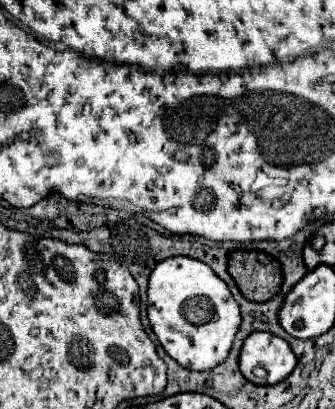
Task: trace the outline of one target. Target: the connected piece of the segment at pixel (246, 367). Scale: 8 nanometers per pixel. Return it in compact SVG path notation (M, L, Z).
M252 332L240 350L240 372L254 384L278 384L296 366L288 342L270 332Z

